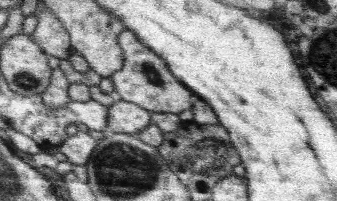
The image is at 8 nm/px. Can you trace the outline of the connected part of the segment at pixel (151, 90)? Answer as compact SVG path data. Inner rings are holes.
M125 29L118 38L119 47L123 50L124 64L121 70L110 76L114 90L120 95L120 100L131 102L151 113L171 113L191 110L200 99L182 82L179 82L167 67L165 60L155 52L147 49L135 37L135 32Z

